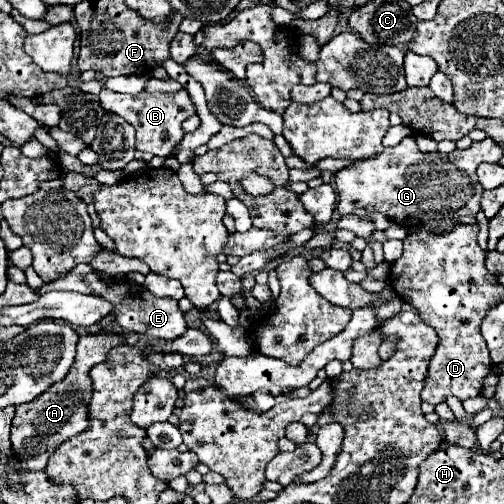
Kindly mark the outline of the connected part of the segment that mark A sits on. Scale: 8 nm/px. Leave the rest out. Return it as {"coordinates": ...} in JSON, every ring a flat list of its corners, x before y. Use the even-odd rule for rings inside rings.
{"coordinates":[[104,330,98,334,82,334,76,346,78,356,68,376,52,384,52,388,48,388,36,400,20,404,16,408,10,438,12,438,14,452,28,464,28,470,44,470,48,458,54,454,58,444,88,430,88,404,92,398,92,378,88,378,88,372,96,364,102,364,102,360,108,356,112,348,122,344,126,344,126,338,122,334,110,334]]}

